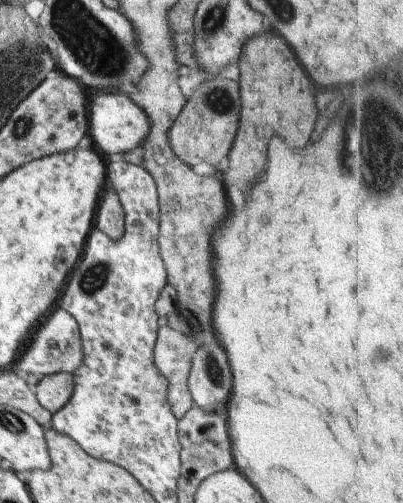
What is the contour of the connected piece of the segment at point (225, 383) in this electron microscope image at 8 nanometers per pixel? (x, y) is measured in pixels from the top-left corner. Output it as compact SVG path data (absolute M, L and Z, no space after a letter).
M213 338L192 356L186 385L192 406L211 412L226 404L231 390L231 374L223 348Z

